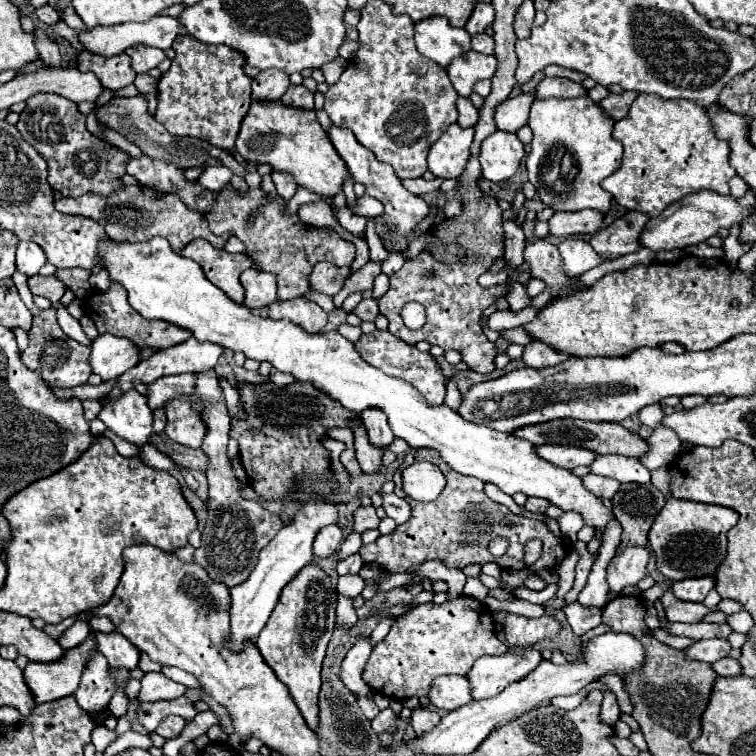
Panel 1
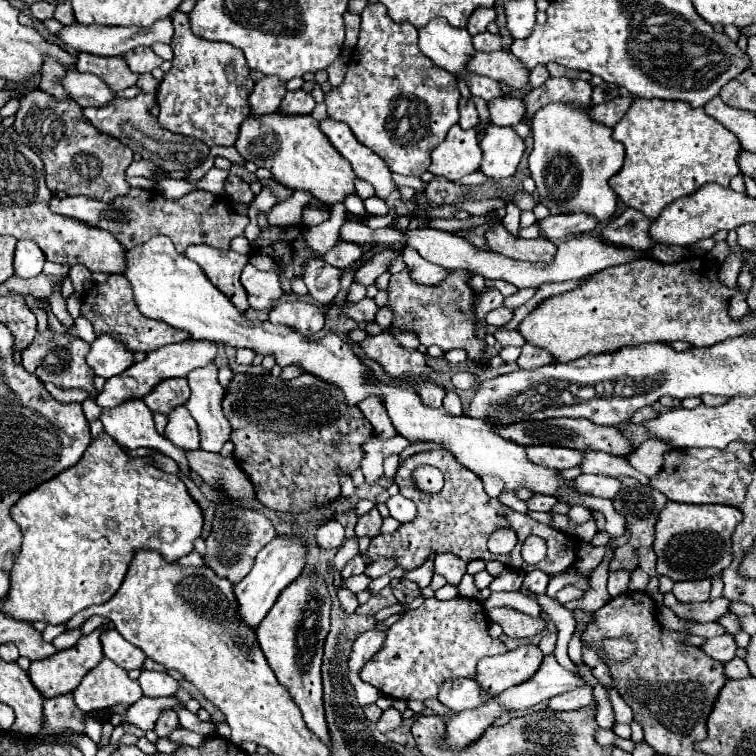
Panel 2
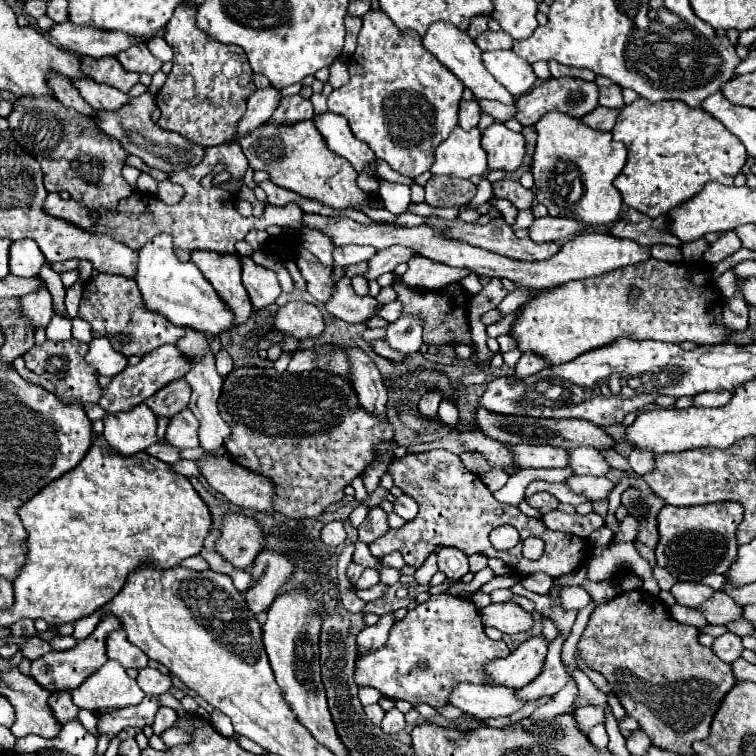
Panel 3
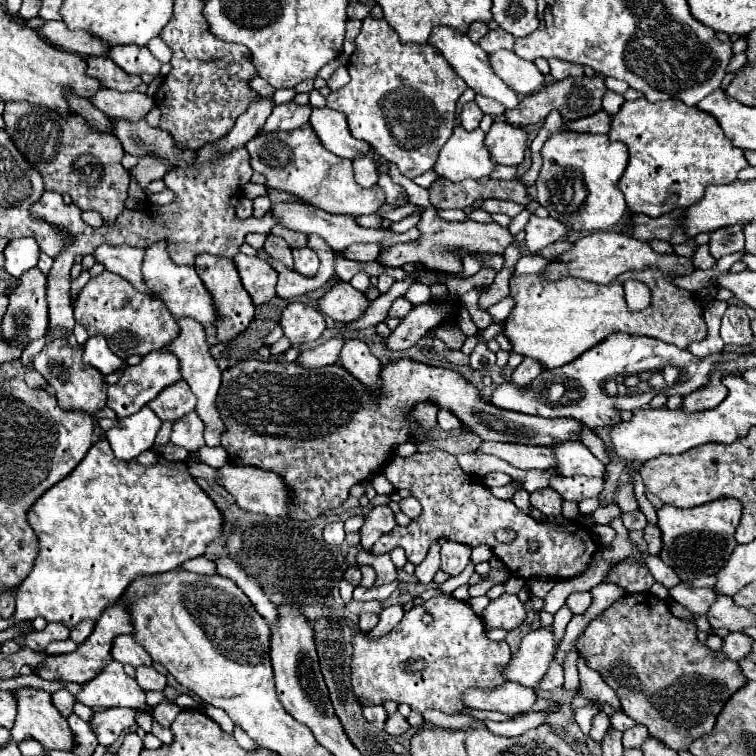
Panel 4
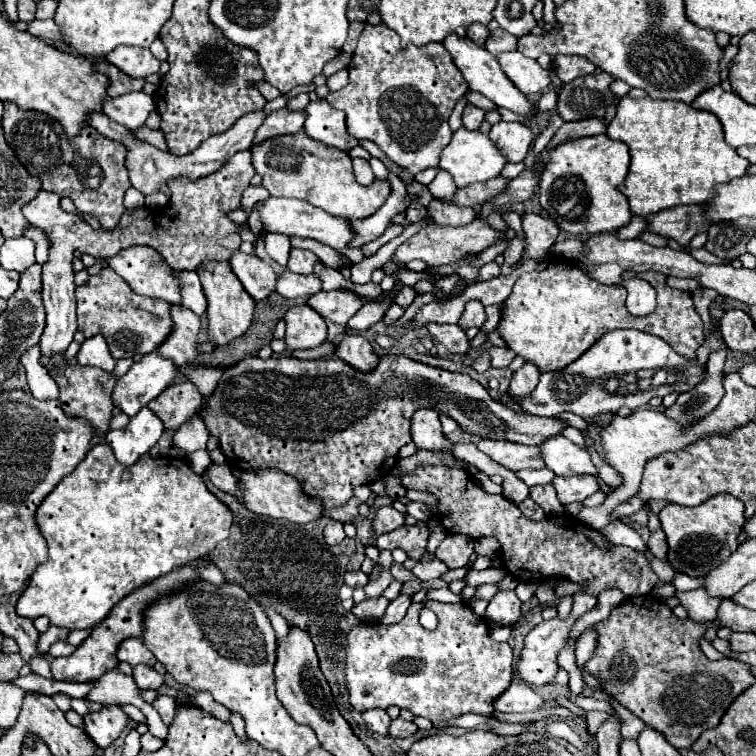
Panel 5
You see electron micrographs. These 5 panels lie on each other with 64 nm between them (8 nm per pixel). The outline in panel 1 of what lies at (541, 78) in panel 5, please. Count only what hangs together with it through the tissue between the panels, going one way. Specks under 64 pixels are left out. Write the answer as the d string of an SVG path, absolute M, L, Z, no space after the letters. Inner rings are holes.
M470 50L468 54L454 58L448 66L446 72L450 76L450 82L454 90L460 96L469 97L472 94L472 88L478 80L492 78L496 72L496 58L494 56L484 56L480 52Z

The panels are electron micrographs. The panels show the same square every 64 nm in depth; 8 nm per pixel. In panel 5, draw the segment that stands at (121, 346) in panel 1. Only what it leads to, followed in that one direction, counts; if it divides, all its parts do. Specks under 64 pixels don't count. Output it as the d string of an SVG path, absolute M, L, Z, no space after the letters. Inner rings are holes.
M102 336L88 338L80 346L80 352L78 352L76 360L82 366L96 366L96 368L102 368L106 372L112 372L114 366L116 366L116 360L112 358L112 354L108 350L108 344L106 344L106 340Z

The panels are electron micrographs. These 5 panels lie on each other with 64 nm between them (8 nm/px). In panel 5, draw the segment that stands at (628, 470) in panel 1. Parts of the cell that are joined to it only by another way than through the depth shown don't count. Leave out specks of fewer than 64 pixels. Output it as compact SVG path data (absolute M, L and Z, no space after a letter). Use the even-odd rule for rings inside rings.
M554 436L540 448L546 468L550 468L558 476L576 476L576 474L598 476L598 468L594 466L588 450L564 436Z

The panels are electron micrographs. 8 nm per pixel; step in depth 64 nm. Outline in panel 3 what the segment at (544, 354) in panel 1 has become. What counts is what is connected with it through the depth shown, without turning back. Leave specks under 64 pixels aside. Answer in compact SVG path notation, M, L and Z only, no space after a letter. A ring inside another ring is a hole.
M522 352L522 358L516 364L516 376L524 378L524 376L532 376L534 372L540 372L546 366L546 358L536 356L534 352Z

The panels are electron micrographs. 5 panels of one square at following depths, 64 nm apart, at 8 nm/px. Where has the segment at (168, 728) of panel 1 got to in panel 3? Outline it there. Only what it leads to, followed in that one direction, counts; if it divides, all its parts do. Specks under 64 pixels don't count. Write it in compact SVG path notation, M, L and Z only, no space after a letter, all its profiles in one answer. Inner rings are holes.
M162 706L162 708L160 708L160 712L156 714L156 720L154 720L154 724L152 724L152 730L154 730L154 734L156 734L156 736L160 736L164 730L172 728L172 726L176 724L176 720L178 720L176 712L174 712L172 708L166 708L166 706Z

